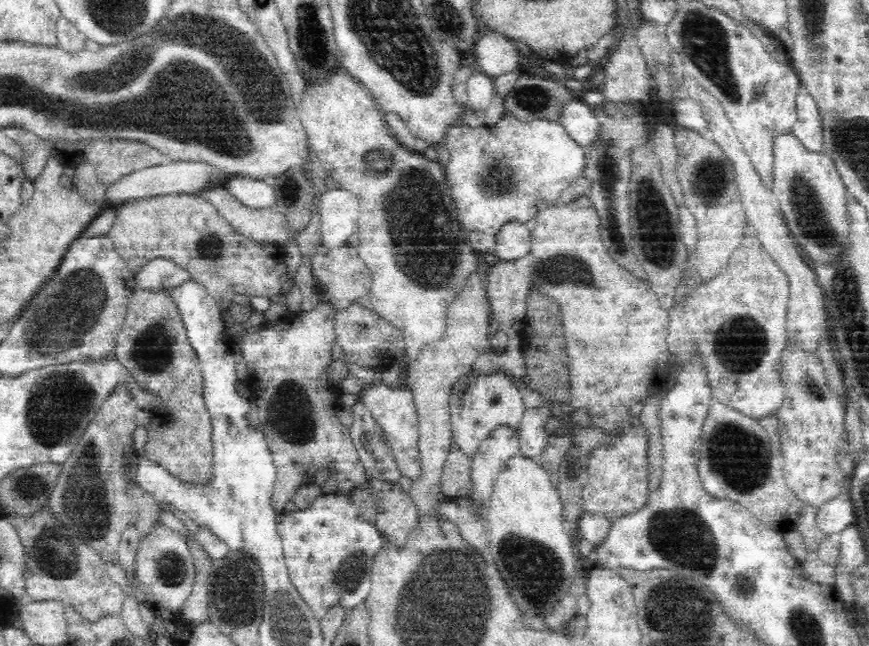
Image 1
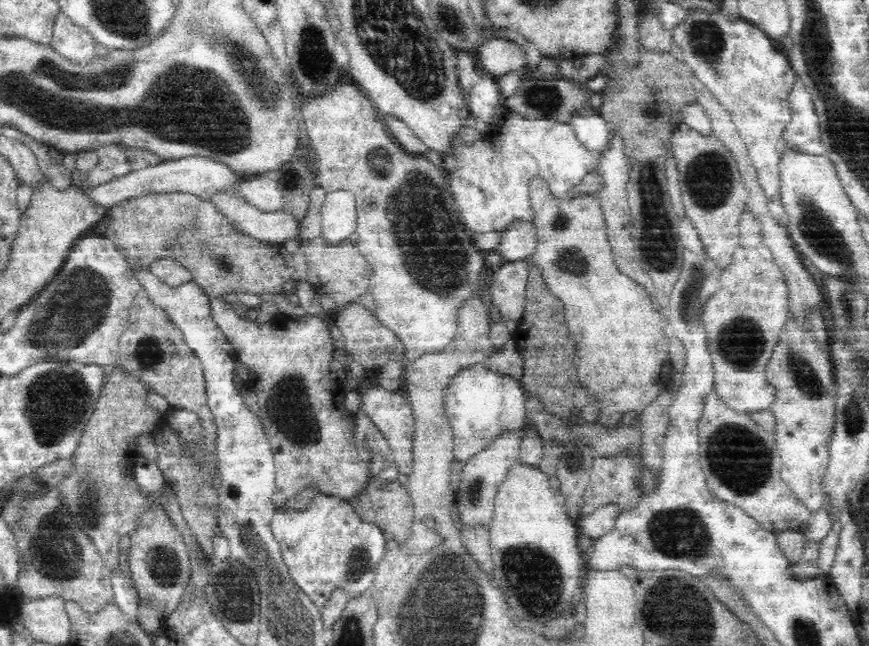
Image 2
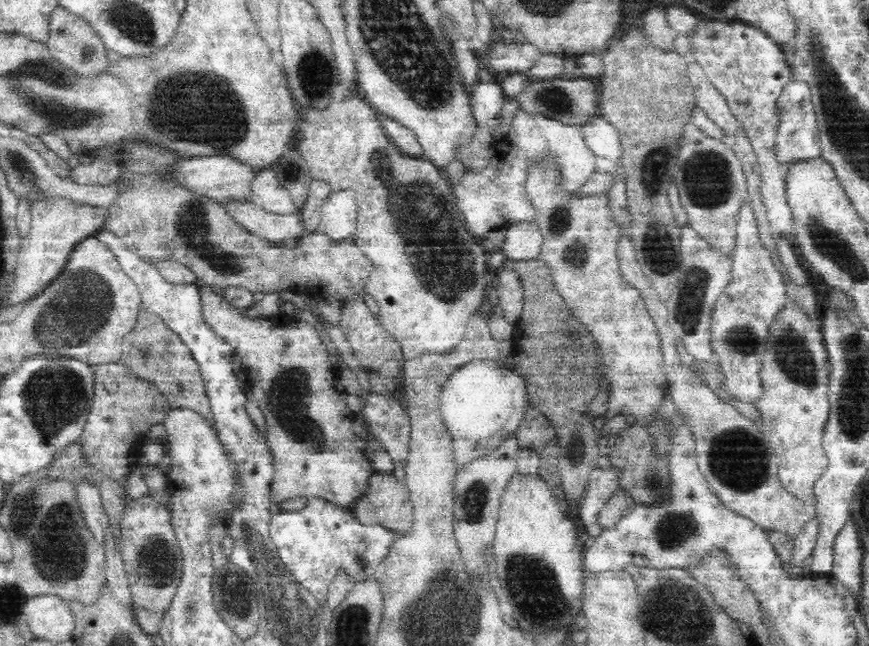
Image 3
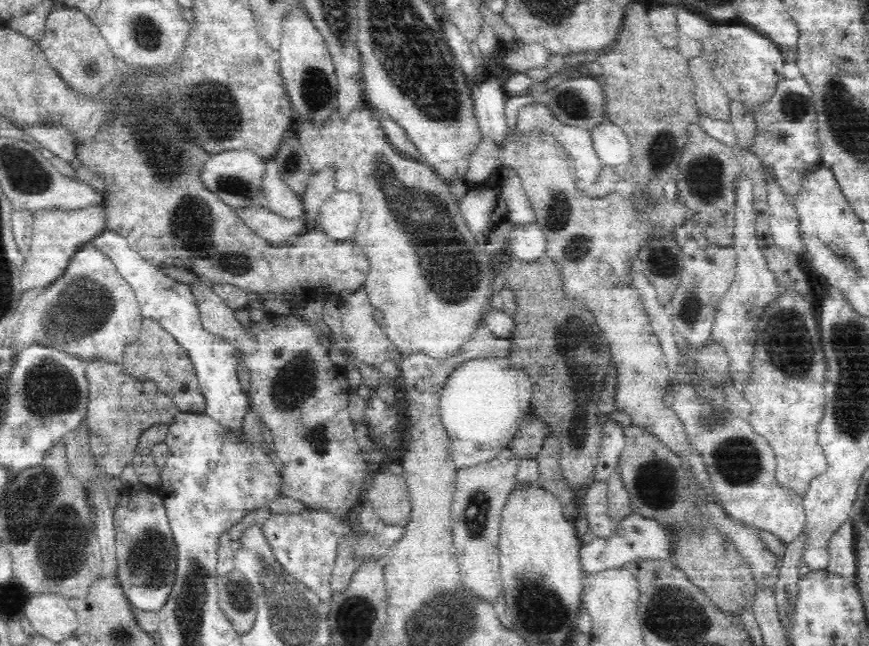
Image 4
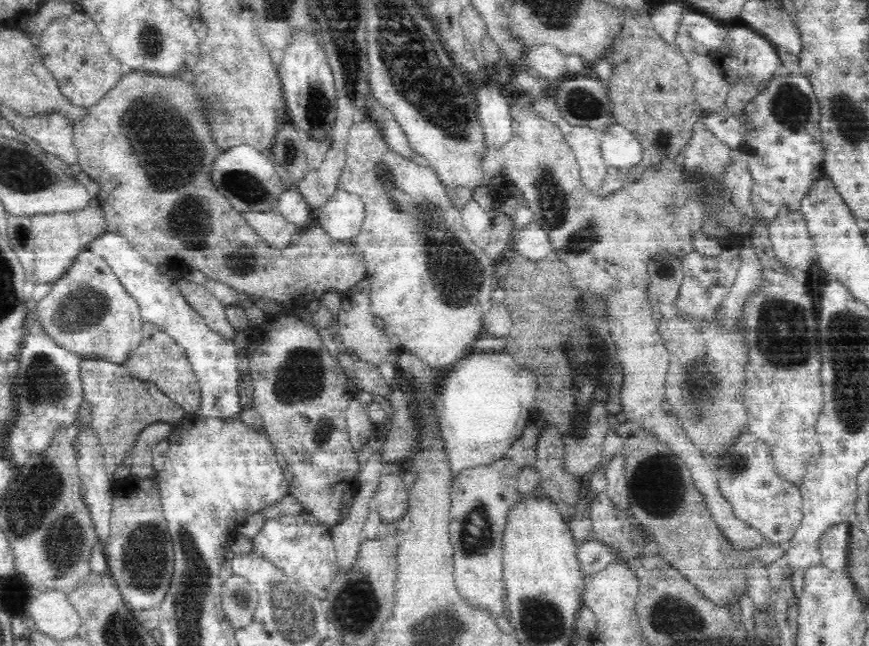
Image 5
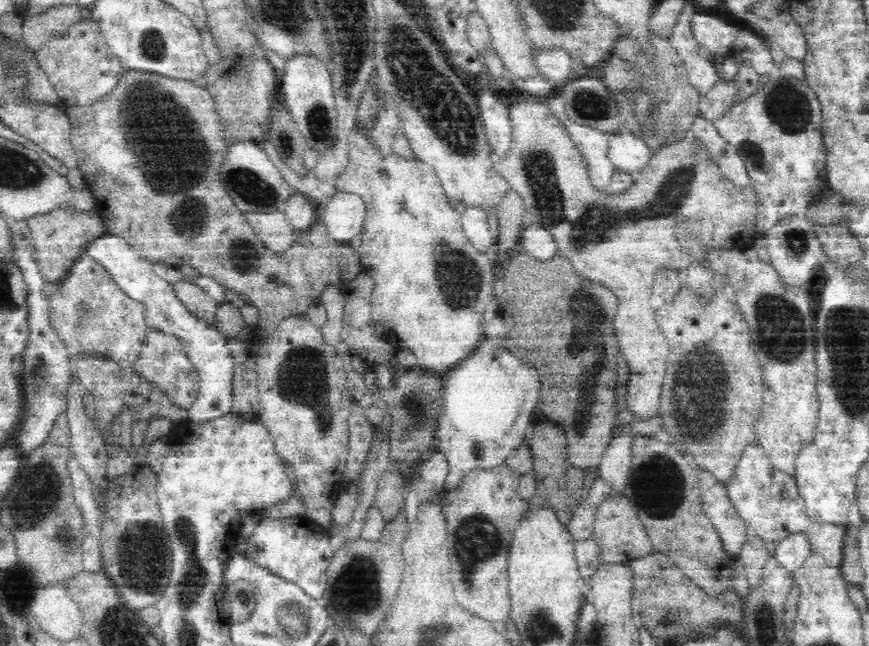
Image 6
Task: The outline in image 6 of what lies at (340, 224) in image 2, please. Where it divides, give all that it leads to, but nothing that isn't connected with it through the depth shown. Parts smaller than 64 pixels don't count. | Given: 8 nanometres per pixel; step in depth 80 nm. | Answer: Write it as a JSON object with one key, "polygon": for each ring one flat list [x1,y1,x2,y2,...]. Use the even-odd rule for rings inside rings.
{"polygon":[[338,191,325,204,322,223,336,240,348,242,362,232,365,202,360,195]]}

